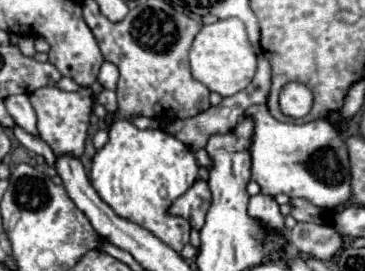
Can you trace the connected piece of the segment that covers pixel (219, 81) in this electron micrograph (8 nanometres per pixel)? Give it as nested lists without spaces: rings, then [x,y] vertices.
[[[226,18],[202,26],[190,48],[192,76],[198,82],[202,82],[210,92],[220,94],[222,98],[238,94],[252,82],[256,74],[256,58],[258,58],[258,50],[248,40],[246,28],[238,18]]]

